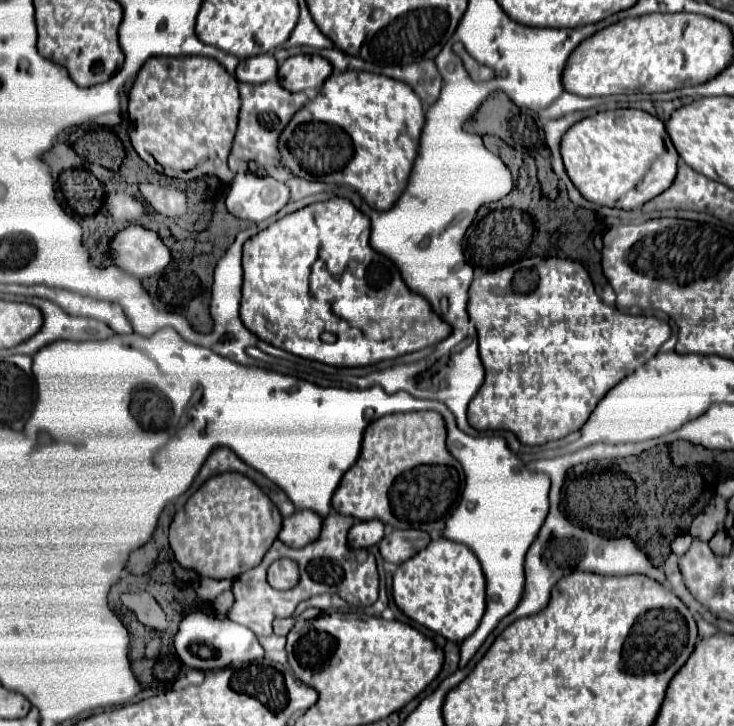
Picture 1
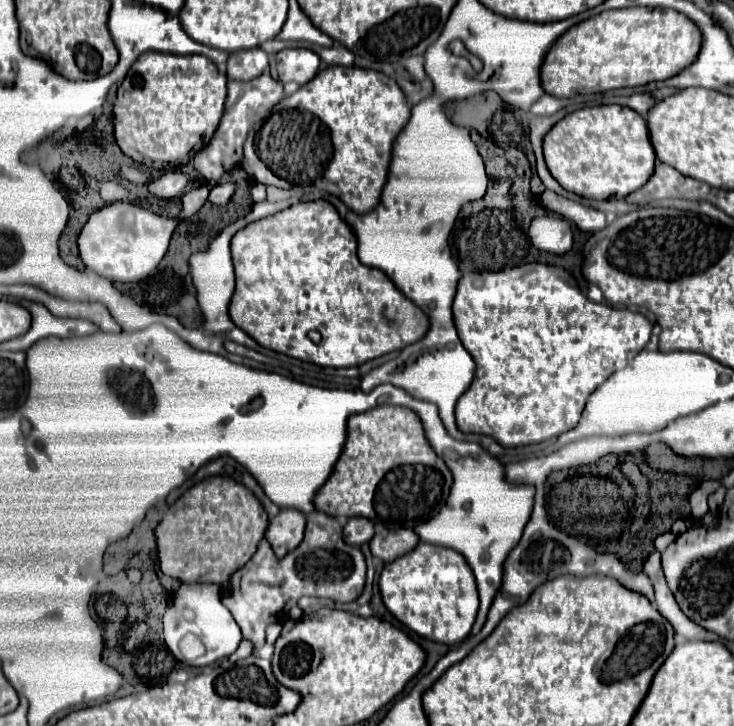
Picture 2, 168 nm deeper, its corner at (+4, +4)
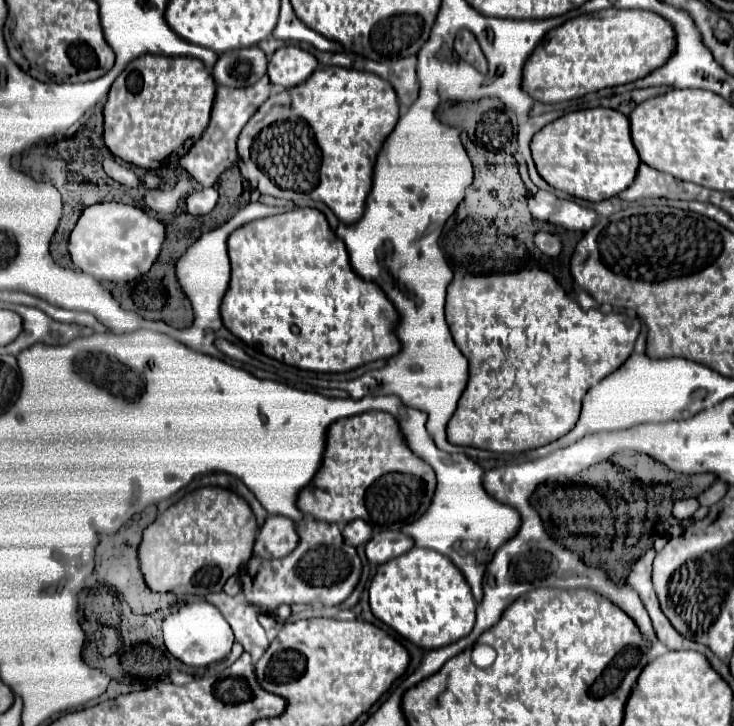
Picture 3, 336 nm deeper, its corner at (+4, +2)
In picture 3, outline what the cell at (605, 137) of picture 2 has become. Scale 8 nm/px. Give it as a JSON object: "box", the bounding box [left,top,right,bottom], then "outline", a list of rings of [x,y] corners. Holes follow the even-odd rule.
{"box":[531,107,641,203],"outline":[[[605,107],[573,111],[545,125],[533,137],[531,153],[539,175],[551,187],[595,203],[625,191],[637,177],[641,165],[639,153],[631,141],[627,115]]]}

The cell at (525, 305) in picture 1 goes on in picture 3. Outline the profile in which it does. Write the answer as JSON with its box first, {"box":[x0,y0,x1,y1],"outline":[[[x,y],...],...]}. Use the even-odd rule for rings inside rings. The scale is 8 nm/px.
{"box":[445,269,647,453],"outline":[[[523,269],[501,275],[465,275],[449,283],[445,303],[447,325],[457,347],[469,359],[469,383],[447,425],[451,443],[495,453],[521,453],[547,445],[573,429],[587,389],[627,361],[641,329],[647,328],[645,321],[635,309],[597,303],[575,279],[574,284],[575,297],[571,297],[555,277],[543,269]]]}

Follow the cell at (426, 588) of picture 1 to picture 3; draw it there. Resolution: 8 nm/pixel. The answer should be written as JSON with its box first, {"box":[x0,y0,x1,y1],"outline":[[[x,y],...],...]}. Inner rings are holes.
{"box":[369,547,477,649],"outline":[[[413,547],[409,553],[377,567],[369,587],[371,611],[411,643],[437,649],[469,635],[475,625],[477,603],[463,573],[445,555]]]}

